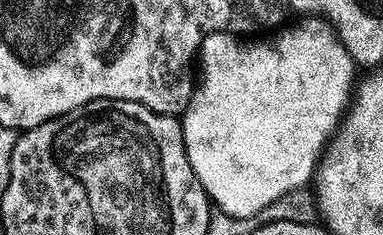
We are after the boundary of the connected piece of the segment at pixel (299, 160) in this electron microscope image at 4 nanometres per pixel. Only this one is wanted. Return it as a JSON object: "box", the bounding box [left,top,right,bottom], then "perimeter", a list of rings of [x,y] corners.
{"box":[182,17,358,219],"perimeter":[[[304,17],[296,22],[300,23],[289,22],[267,37],[253,38],[256,39],[253,43],[247,43],[244,40],[247,38],[230,31],[209,31],[205,34],[203,41],[200,42],[198,52],[199,82],[195,84],[188,107],[182,116],[184,144],[186,145],[186,153],[188,154],[190,165],[198,177],[198,181],[204,186],[204,192],[207,193],[209,200],[219,210],[221,207],[226,214],[233,215],[236,219],[248,219],[251,215],[256,215],[259,211],[266,210],[271,203],[279,204],[287,192],[294,191],[297,187],[305,186],[313,178],[314,172],[317,170],[318,164],[326,150],[326,137],[331,137],[337,133],[354,99],[354,88],[358,83],[358,78],[356,79],[358,64],[350,57],[346,45],[340,39],[340,32],[337,28],[324,17]]]}

